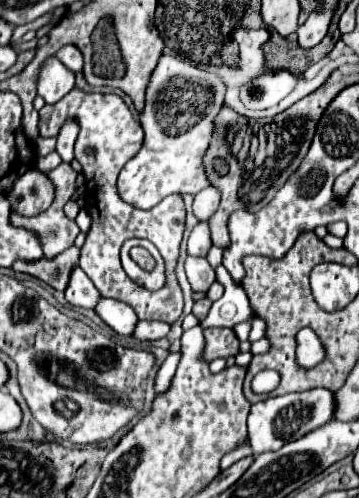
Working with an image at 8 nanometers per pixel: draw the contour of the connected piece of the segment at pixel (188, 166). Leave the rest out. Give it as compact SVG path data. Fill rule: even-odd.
M162 54L158 58L158 64L150 76L148 88L146 88L146 102L144 110L140 112L140 126L144 130L144 144L140 152L126 162L118 176L118 194L122 196L124 202L128 202L134 208L140 210L150 210L162 198L170 194L198 194L200 190L210 186L210 180L206 176L206 168L202 164L204 152L210 146L212 132L214 132L214 118L218 116L222 104L224 104L224 94L226 94L226 84L210 72L204 72L192 64L186 64L178 60L176 56Z

